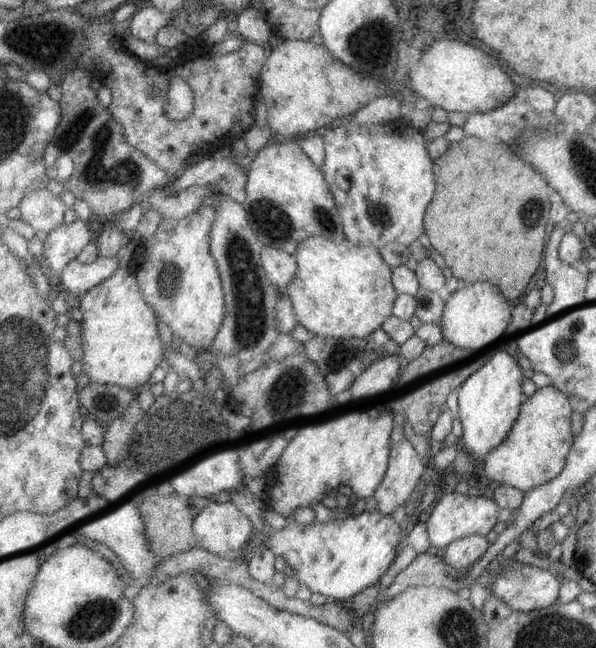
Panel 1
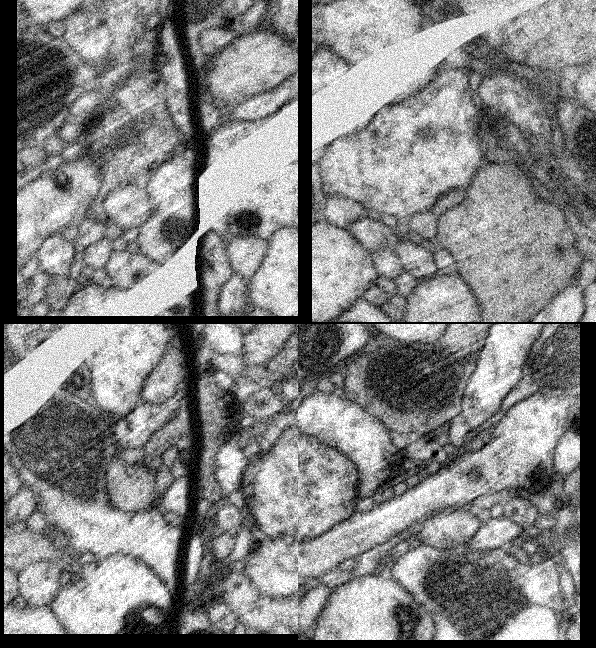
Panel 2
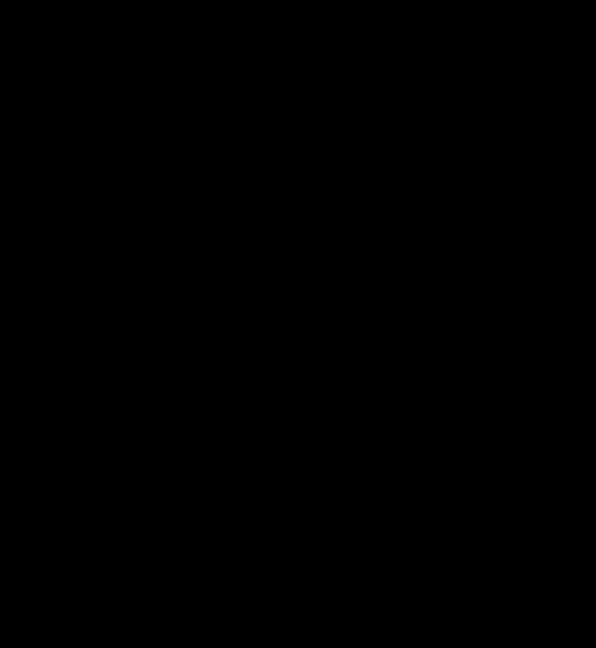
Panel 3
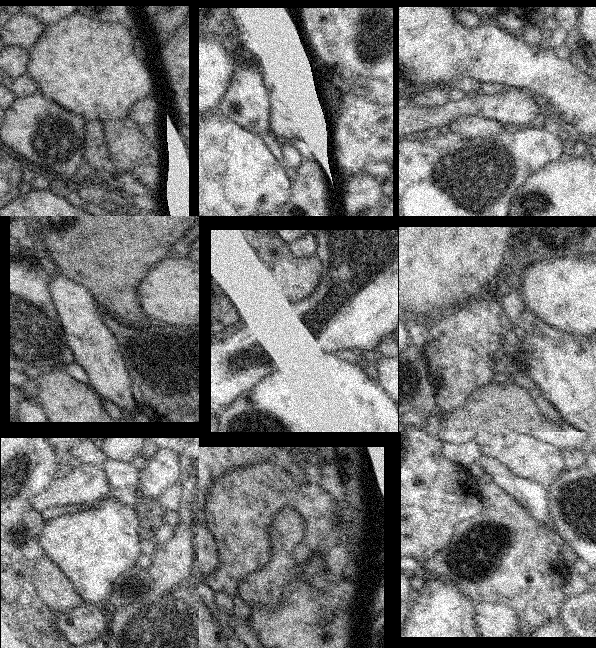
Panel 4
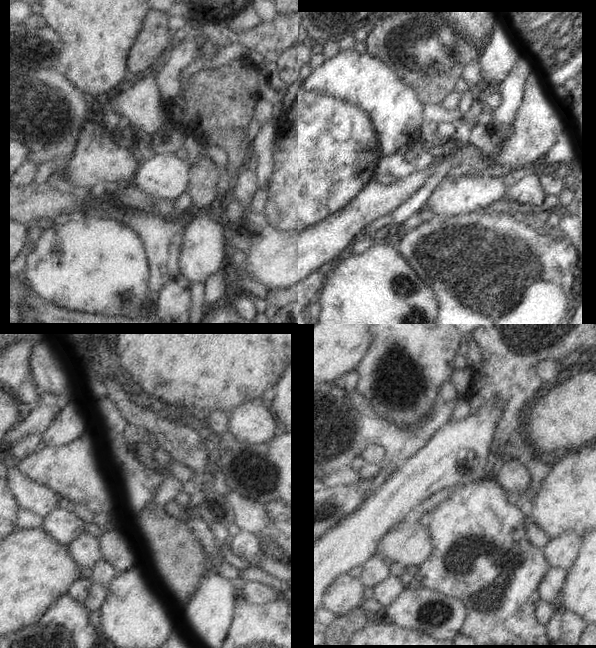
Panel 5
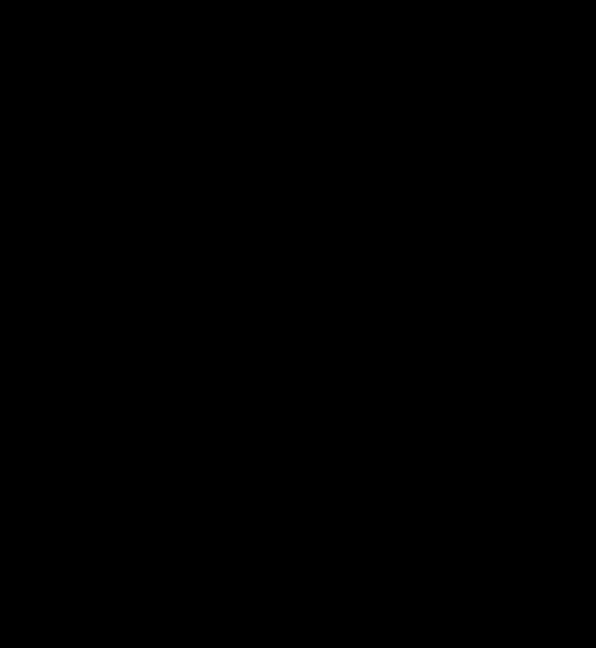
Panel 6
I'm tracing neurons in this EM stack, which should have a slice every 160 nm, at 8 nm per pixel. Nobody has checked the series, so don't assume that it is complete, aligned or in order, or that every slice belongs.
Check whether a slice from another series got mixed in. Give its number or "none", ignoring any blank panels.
none

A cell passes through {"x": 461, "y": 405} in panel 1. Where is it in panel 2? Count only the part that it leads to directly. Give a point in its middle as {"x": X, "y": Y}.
{"x": 501, "y": 358}

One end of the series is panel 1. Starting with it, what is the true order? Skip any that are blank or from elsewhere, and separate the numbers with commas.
1, 4, 2, 5

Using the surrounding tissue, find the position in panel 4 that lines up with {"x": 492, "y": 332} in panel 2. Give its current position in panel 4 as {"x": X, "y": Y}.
{"x": 105, "y": 307}

